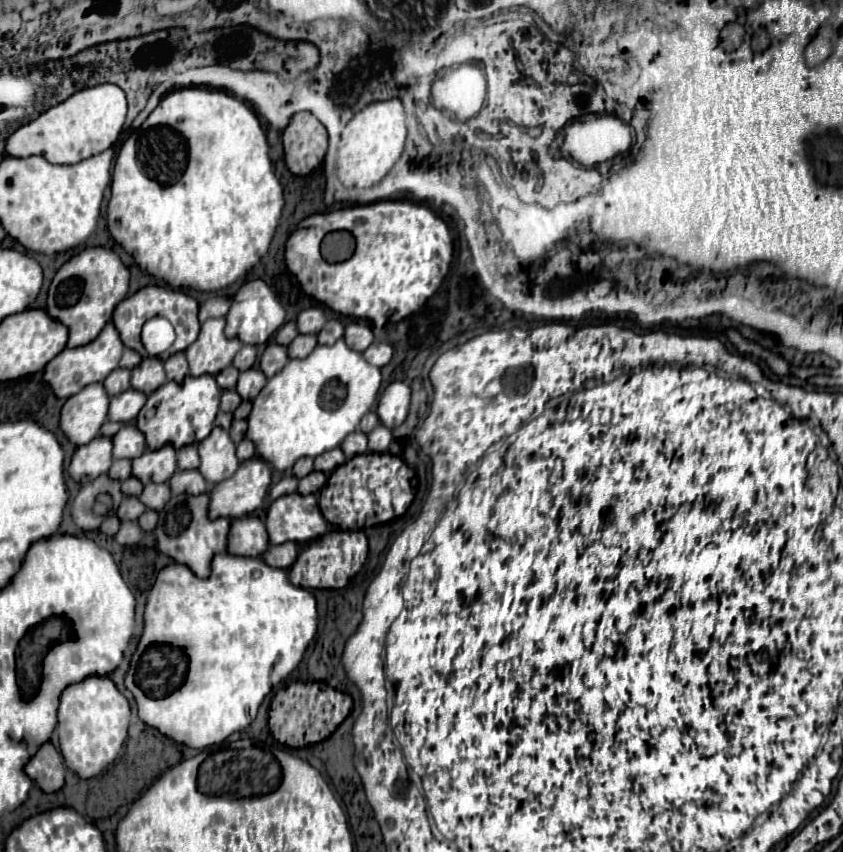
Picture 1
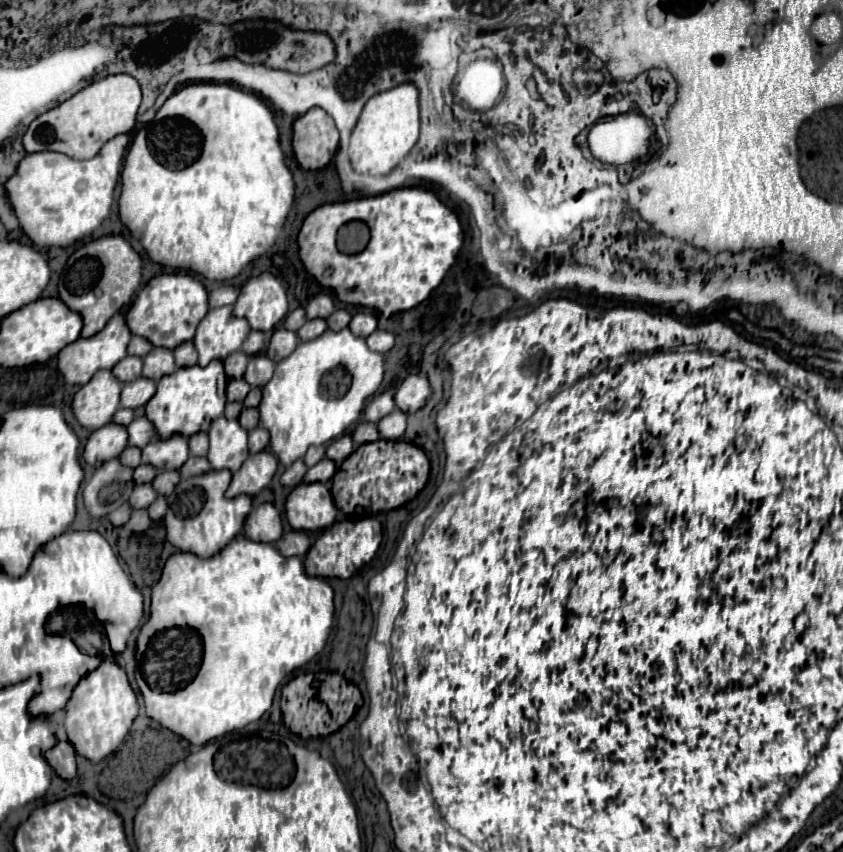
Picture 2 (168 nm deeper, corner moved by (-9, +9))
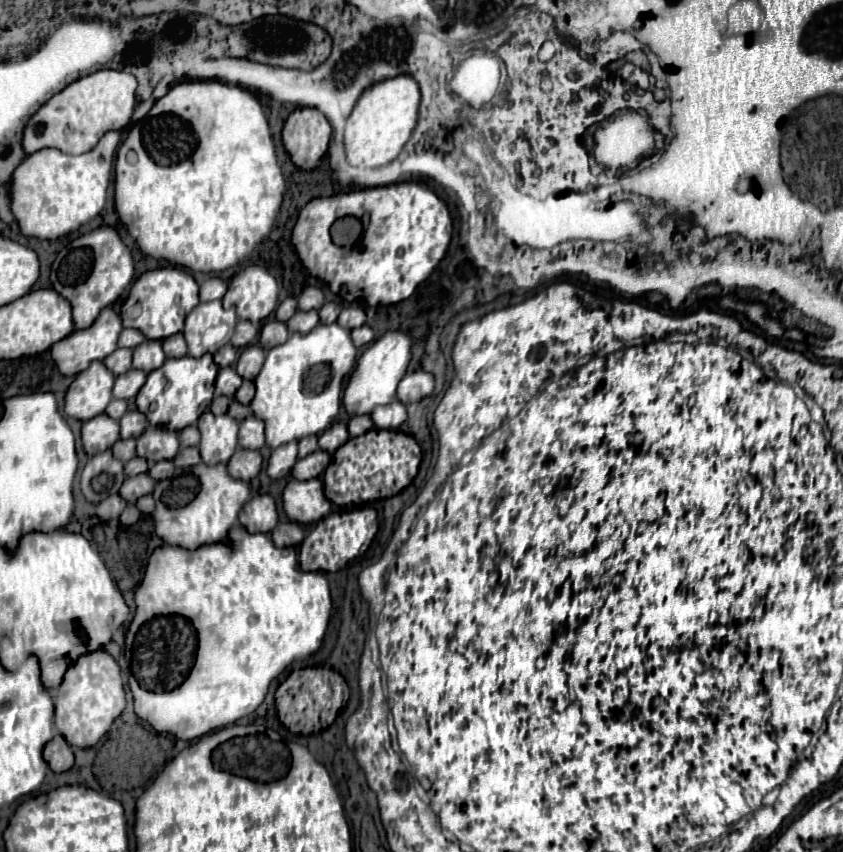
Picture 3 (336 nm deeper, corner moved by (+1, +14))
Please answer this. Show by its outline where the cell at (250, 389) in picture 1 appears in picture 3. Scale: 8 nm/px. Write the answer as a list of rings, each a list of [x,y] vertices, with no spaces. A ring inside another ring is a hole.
[[[250,344],[244,348],[244,352],[238,358],[238,374],[244,380],[254,380],[264,364],[264,350],[258,344]]]

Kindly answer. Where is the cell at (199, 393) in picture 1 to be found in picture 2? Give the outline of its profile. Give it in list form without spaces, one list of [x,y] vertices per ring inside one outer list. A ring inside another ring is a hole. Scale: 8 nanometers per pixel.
[[[210,361],[206,367],[194,365],[174,371],[168,377],[162,377],[158,381],[158,389],[154,397],[146,403],[146,417],[154,423],[158,435],[162,439],[172,437],[174,433],[180,433],[184,437],[190,437],[198,431],[208,431],[210,423],[222,415],[226,399],[216,393],[216,379],[222,373],[222,361]]]

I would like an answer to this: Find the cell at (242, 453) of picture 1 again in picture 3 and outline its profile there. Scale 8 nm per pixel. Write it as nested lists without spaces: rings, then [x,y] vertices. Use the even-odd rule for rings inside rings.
[[[248,416],[242,424],[240,424],[240,432],[238,432],[238,444],[242,448],[250,448],[250,450],[258,450],[264,446],[264,422]]]

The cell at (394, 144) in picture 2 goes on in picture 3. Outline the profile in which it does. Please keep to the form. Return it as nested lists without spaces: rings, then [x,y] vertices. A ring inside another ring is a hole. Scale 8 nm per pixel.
[[[394,76],[370,86],[354,106],[344,130],[344,150],[352,166],[378,168],[392,162],[408,142],[418,118],[420,90],[412,76]]]

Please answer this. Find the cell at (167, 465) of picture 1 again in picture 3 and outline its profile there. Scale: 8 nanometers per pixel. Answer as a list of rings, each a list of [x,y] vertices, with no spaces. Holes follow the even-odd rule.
[[[148,426],[138,438],[138,456],[146,458],[150,464],[158,460],[172,460],[178,452],[178,434],[162,428]]]

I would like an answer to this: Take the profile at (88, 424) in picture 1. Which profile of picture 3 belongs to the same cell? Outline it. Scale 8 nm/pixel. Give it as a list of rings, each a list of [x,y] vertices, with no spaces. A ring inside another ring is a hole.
[[[94,362],[76,376],[66,392],[66,414],[76,420],[90,420],[102,414],[112,400],[114,374],[102,364]]]

